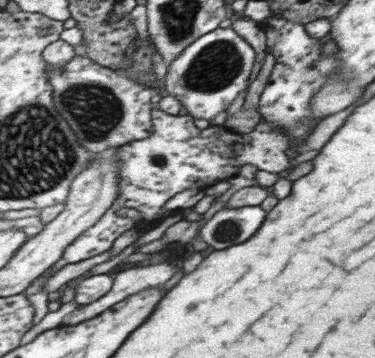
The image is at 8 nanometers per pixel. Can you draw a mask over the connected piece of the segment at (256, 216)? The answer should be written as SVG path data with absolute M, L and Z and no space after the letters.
M258 206L222 208L202 225L199 235L208 246L222 250L248 240L262 224L264 214Z

